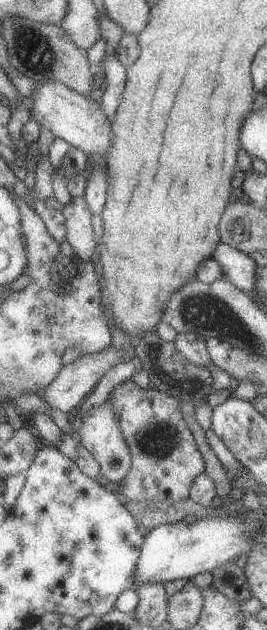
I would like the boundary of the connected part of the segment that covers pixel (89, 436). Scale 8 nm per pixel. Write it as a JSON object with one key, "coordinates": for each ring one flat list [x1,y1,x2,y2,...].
{"coordinates":[[107,398,101,405,89,409,81,419,81,443,87,451,95,457,100,465,100,476,111,483,126,479,127,473,131,471,133,458,131,457,130,446,123,437,122,428,119,425,118,417,114,414,114,405]]}

